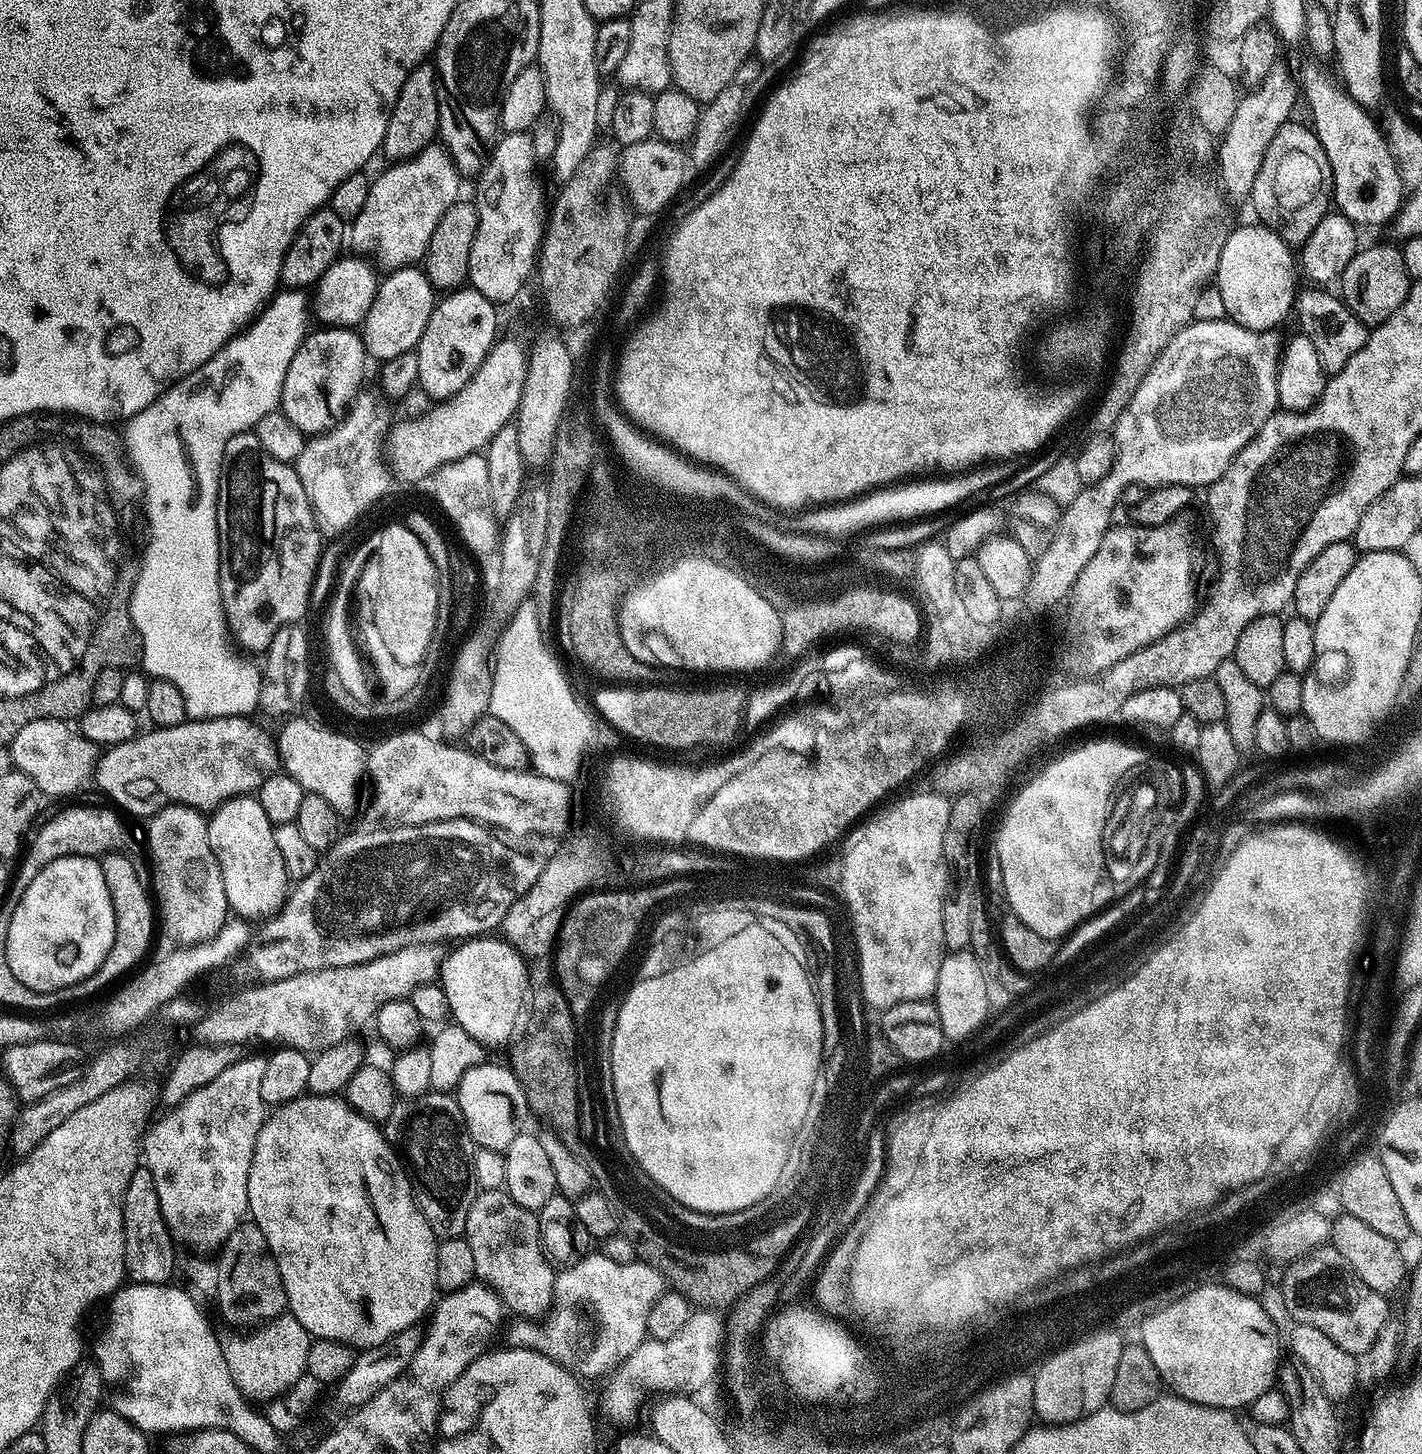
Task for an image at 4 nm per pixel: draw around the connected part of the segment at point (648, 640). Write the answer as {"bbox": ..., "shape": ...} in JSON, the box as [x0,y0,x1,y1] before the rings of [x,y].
{"bbox":[620,560,781,672],"shape":[[[684,560],[684,564],[668,568],[664,576],[656,576],[644,588],[633,590],[632,596],[624,599],[620,624],[624,624],[622,642],[626,642],[626,650],[644,664],[654,664],[664,670],[685,668],[688,672],[752,672],[766,667],[776,652],[778,656],[781,651],[780,617],[777,605],[767,601],[750,582],[736,580],[733,572],[708,564],[708,560]]]}

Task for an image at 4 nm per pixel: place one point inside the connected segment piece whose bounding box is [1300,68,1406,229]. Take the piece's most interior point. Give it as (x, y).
(1364, 182)

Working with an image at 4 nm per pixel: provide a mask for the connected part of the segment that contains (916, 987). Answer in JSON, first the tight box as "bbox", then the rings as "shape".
{"bbox":[839,791,952,1005],"shape":[[[939,791],[916,792],[913,796],[908,796],[905,800],[900,800],[897,804],[892,804],[889,808],[873,811],[867,818],[861,819],[843,837],[842,850],[848,853],[848,863],[839,861],[842,868],[842,882],[847,889],[847,897],[843,903],[848,907],[848,912],[852,915],[851,927],[859,931],[860,947],[863,948],[863,974],[864,988],[867,989],[868,1000],[872,1004],[887,1005],[898,1002],[914,1002],[915,1000],[927,1000],[935,997],[936,983],[938,982],[938,966],[944,961],[946,949],[942,938],[942,910],[944,901],[950,895],[950,876],[948,880],[948,868],[950,872],[950,861],[944,856],[944,839],[946,838],[946,822],[950,822],[950,810],[952,800],[947,795],[941,795]]]}

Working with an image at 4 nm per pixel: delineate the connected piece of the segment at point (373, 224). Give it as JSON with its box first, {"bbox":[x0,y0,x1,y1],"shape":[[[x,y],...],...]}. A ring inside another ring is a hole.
{"bbox":[350,143,462,270],"shape":[[[439,143],[427,144],[421,152],[409,160],[401,160],[388,166],[380,177],[370,183],[370,194],[366,194],[366,206],[350,221],[350,248],[356,254],[365,257],[376,256],[379,267],[384,270],[395,270],[416,266],[423,261],[426,250],[430,246],[430,234],[434,234],[434,226],[438,226],[438,218],[446,214],[453,202],[461,199],[460,183],[462,177],[456,169],[451,153]]]}

